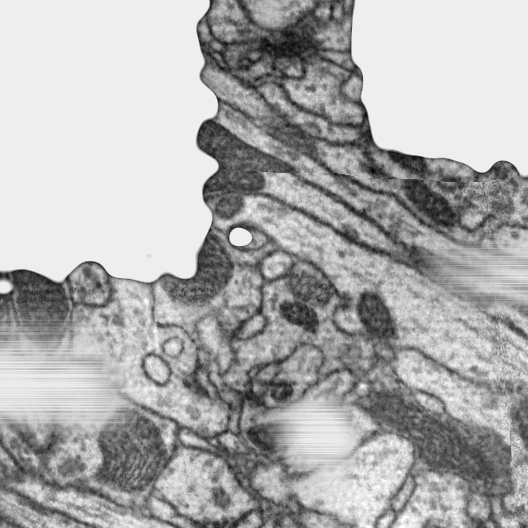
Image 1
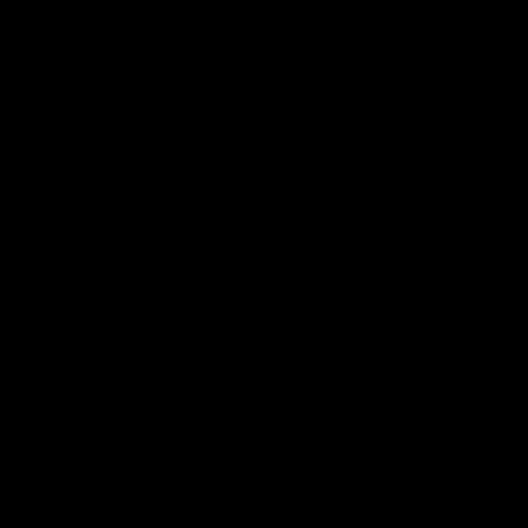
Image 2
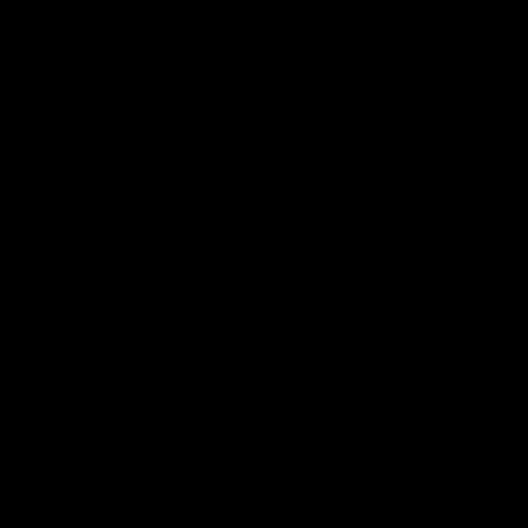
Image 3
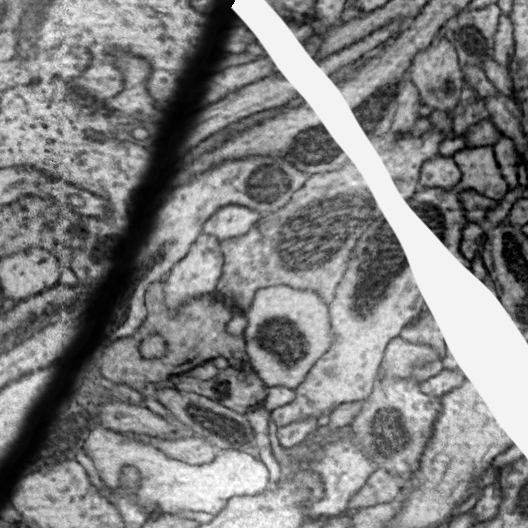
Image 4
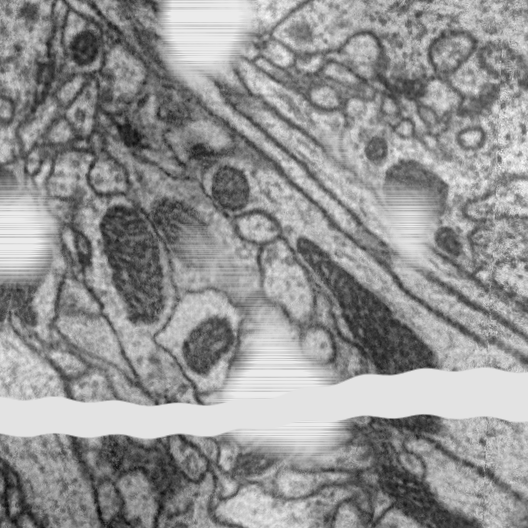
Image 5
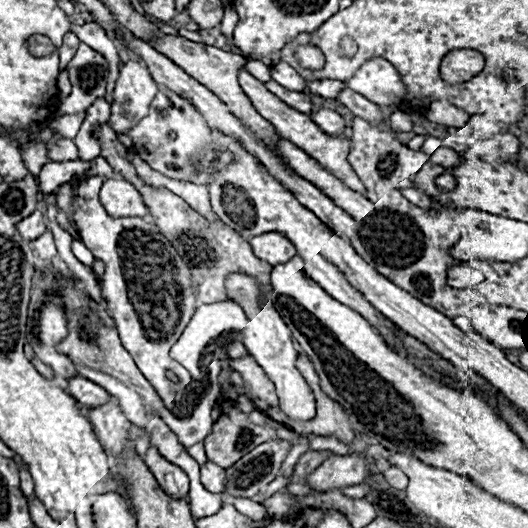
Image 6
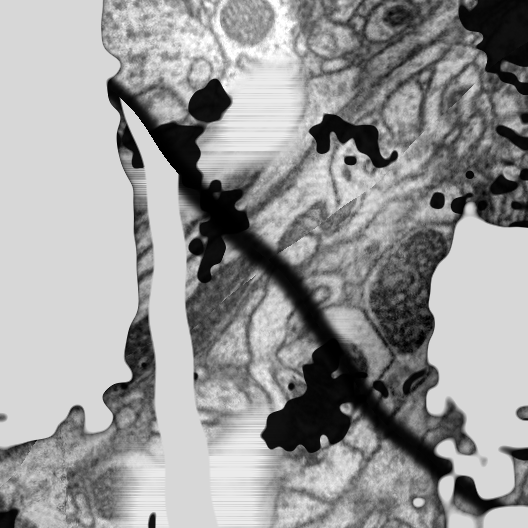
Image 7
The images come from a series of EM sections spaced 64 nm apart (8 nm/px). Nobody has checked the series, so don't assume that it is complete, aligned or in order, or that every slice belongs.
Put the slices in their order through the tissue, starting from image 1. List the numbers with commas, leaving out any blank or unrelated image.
1, 4, 5, 6, 7

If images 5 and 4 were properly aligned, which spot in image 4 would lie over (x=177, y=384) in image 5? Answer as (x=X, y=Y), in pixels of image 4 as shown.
(x=311, y=385)

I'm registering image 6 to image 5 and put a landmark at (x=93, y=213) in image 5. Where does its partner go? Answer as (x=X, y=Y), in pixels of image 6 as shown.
(x=105, y=231)

